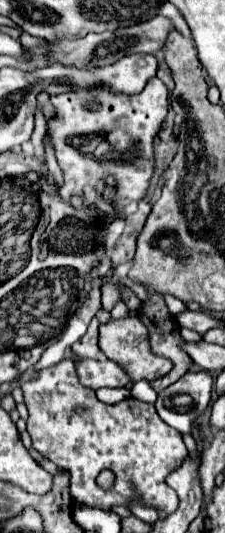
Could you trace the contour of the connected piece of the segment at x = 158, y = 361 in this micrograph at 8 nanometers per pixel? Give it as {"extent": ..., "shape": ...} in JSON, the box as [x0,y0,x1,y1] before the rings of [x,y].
{"extent":[100,317,172,381],"shape":[[[124,317],[124,319],[110,319],[106,325],[100,325],[100,349],[104,355],[116,363],[120,363],[126,373],[130,375],[132,381],[148,379],[154,381],[158,377],[164,377],[172,369],[172,361],[156,355],[150,351],[150,341],[148,341],[148,329],[138,317]]]}

